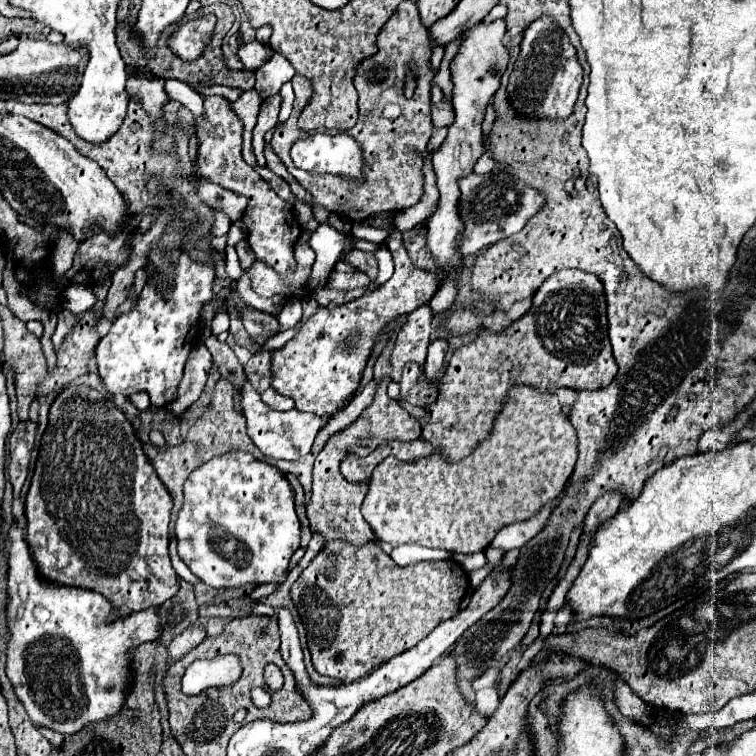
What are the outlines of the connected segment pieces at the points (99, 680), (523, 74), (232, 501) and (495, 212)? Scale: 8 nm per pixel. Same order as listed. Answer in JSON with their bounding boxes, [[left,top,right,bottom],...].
[[6,520,164,736],[508,16,582,118],[176,450,300,588],[458,172,546,256]]

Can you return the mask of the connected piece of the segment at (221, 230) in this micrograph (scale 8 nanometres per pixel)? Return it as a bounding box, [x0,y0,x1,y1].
[214,212,232,236]

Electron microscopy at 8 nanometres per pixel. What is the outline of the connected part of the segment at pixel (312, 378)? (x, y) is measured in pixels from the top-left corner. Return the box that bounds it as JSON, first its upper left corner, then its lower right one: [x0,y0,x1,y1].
[270,230,440,418]

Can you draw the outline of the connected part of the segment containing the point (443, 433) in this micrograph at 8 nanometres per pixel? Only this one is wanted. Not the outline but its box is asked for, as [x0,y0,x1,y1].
[420,270,618,462]

